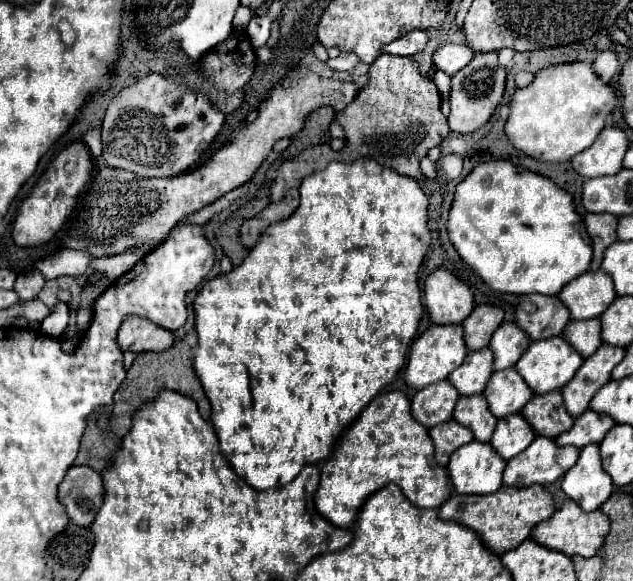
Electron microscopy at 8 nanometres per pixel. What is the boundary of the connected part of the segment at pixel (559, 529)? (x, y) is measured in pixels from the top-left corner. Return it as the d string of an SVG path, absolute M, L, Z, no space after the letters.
M569 499L569 501L563 503L563 507L561 507L559 511L553 513L551 519L541 521L541 523L533 529L531 537L533 537L537 543L541 543L541 545L545 545L545 547L549 547L549 549L561 551L561 553L565 553L565 555L569 555L569 557L573 557L573 555L593 557L593 555L597 555L597 551L599 551L601 545L605 543L605 537L607 537L609 529L611 529L611 527L609 527L609 517L607 517L603 511L585 513L575 501Z

